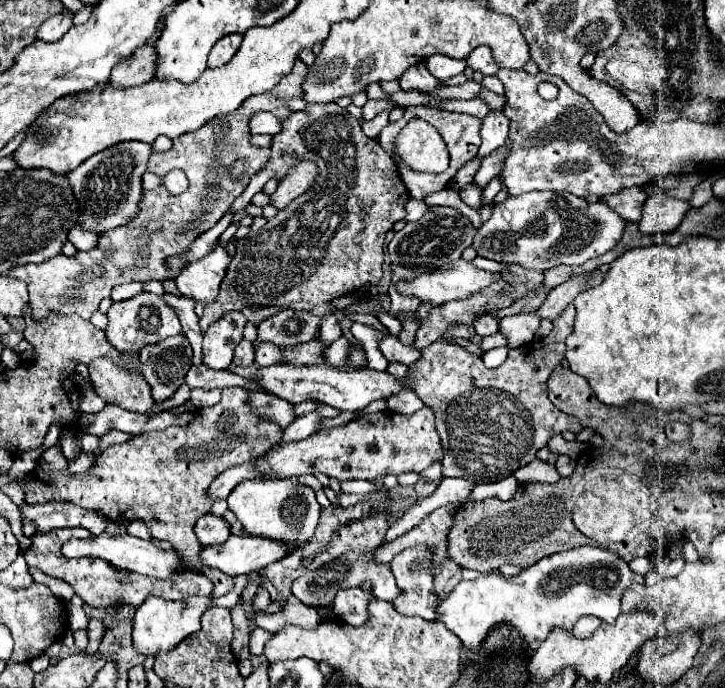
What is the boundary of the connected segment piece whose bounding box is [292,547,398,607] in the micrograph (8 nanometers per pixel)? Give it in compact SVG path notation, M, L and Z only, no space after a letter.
M354 549L354 551L348 551L344 555L340 555L338 559L314 569L314 571L308 571L304 573L302 577L298 577L294 583L292 583L292 595L300 597L306 605L312 605L312 607L324 607L324 605L330 605L332 603L332 597L336 595L338 589L348 589L348 587L356 587L356 585L362 585L366 581L372 583L372 589L374 589L374 595L378 599L386 599L386 601L392 601L396 595L398 595L398 587L396 587L396 579L392 577L392 569L390 565L384 565L384 563L376 563L374 557L376 557L376 549L368 549L368 551L360 551L360 549Z

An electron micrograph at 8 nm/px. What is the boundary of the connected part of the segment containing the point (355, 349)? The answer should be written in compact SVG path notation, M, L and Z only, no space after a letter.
M350 345L350 351L348 351L348 365L346 367L336 367L336 369L344 369L344 371L358 371L358 369L364 369L368 363L366 363L366 353L362 347L358 345Z

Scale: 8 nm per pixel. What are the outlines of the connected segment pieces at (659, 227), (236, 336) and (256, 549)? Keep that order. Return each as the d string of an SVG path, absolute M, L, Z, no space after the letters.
M664 191L654 193L644 203L642 219L638 223L638 229L644 235L676 231L688 209L690 209L690 205L686 201L672 199Z
M242 311L226 313L220 321L212 323L204 333L204 365L212 369L228 369L234 357L234 347L244 337L248 319Z
M230 535L224 545L206 547L202 551L202 563L220 569L226 575L244 575L288 557L288 543L272 541L268 537Z

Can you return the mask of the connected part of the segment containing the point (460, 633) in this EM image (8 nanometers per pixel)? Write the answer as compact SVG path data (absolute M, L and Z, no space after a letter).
M580 545L564 553L548 555L514 577L488 573L474 581L460 581L438 605L436 619L442 621L468 649L478 649L492 625L510 623L520 631L528 651L534 653L536 643L544 641L552 627L572 629L582 615L594 615L606 623L616 621L620 615L622 593L634 581L640 581L640 575L636 575L628 561L618 553L602 547Z

